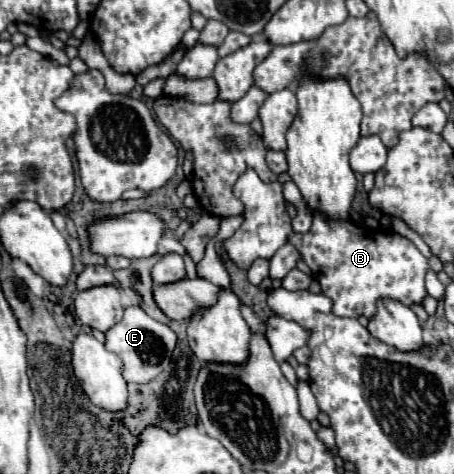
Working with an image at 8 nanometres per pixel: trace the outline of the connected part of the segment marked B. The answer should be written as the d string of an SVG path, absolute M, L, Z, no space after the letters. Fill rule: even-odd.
M323 215L313 217L313 227L307 233L289 235L289 243L301 251L301 259L313 271L313 277L333 301L337 317L367 317L377 313L377 299L395 299L407 307L421 305L425 291L427 259L421 251L395 231L367 229L353 221L329 221Z

